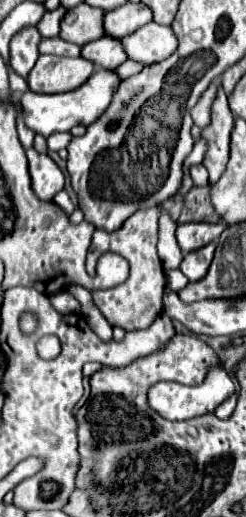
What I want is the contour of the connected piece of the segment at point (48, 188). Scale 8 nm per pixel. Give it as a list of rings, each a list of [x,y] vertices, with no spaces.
[[[28,149],[26,155],[28,155],[32,191],[36,193],[38,199],[52,201],[52,197],[64,187],[64,175],[60,167],[48,155],[40,155],[34,149]]]

